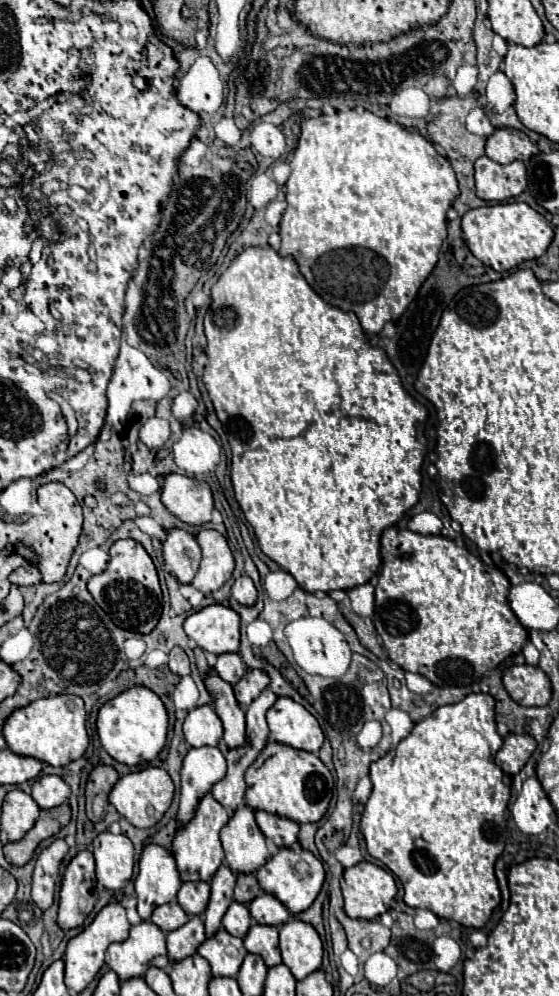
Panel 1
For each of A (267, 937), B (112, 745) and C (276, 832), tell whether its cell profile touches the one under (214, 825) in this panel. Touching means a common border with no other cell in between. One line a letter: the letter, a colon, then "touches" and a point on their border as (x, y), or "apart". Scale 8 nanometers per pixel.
A: apart
B: apart
C: apart

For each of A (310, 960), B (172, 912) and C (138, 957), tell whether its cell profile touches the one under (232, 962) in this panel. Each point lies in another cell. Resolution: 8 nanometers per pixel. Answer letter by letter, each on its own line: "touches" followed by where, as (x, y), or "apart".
A: apart
B: apart
C: apart

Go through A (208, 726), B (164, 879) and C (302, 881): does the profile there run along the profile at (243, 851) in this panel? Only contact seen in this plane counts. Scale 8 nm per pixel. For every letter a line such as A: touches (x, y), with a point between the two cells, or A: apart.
A: apart
B: apart
C: touches (262, 865)

